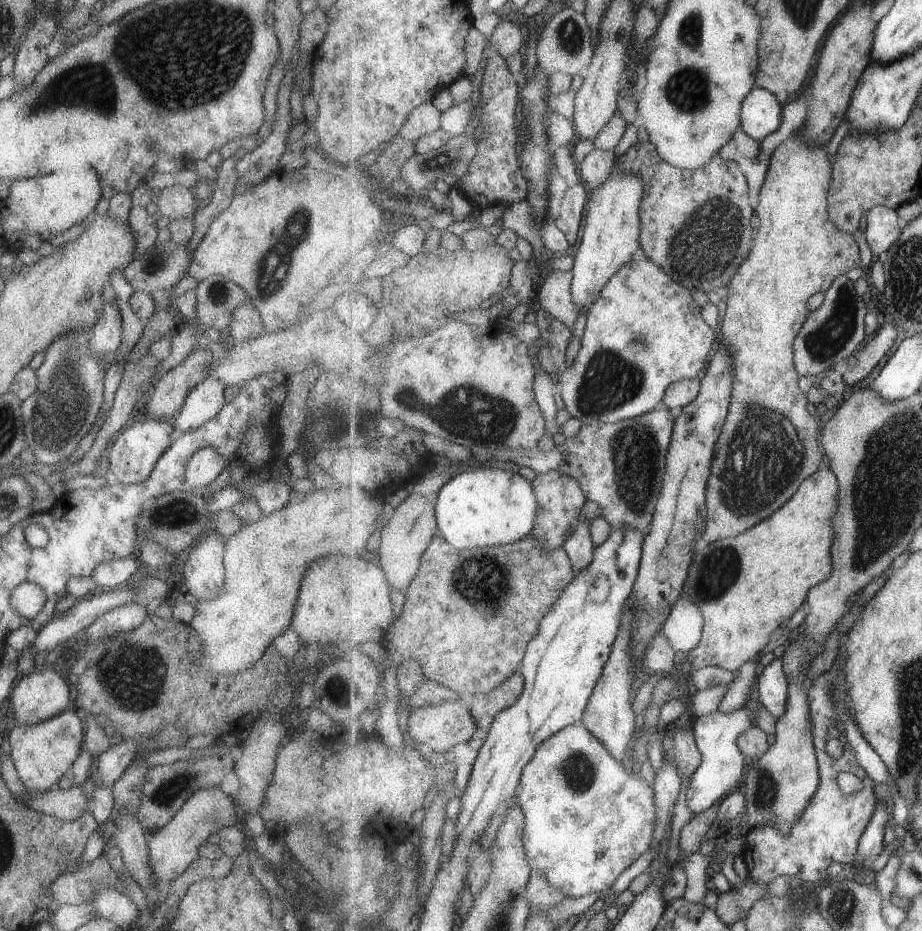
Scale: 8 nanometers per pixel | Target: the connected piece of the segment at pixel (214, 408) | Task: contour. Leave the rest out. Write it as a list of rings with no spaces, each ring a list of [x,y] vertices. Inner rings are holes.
[[[205,377],[188,393],[179,412],[170,420],[173,432],[180,434],[205,424],[224,405],[225,384],[219,379]]]

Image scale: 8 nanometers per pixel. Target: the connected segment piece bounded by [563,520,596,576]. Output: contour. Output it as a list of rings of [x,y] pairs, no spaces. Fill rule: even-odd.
[[[590,521],[579,522],[574,535],[564,545],[567,554],[572,560],[576,576],[588,569],[594,561],[594,550],[596,549],[591,542]]]

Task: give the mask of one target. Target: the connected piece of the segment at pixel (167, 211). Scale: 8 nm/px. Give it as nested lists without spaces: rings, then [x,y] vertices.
[[[171,185],[154,193],[154,202],[159,214],[171,220],[194,216],[196,198],[193,190],[181,185]]]

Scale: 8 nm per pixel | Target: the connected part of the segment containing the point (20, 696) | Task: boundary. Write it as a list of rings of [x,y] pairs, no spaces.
[[[44,666],[23,675],[9,695],[15,724],[34,725],[65,710],[69,688],[52,668]]]

